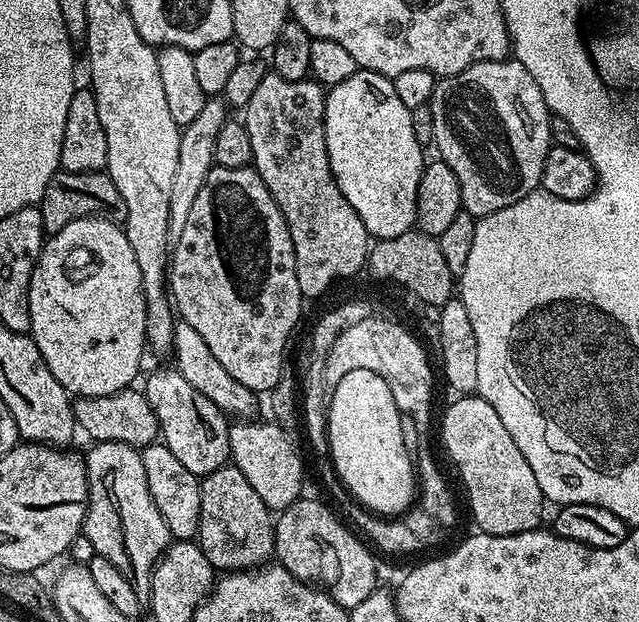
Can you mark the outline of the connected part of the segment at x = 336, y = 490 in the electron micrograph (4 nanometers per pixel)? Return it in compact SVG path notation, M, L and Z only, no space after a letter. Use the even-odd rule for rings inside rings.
M404 438L405 446L412 450L415 461L415 470L418 475L418 496L413 506L402 515L402 518L389 519L371 513L361 506L359 502L342 485L336 470L333 469L332 459L326 453L316 455L315 466L322 486L328 496L333 500L332 505L338 510L340 517L344 519L350 527L353 527L364 539L371 535L371 526L379 524L383 528L409 528L417 538L421 538L419 549L421 552L431 550L431 548L441 543L451 532L457 520L455 504L449 490L449 486L433 458L433 446L431 440L423 442L407 442L409 438Z

